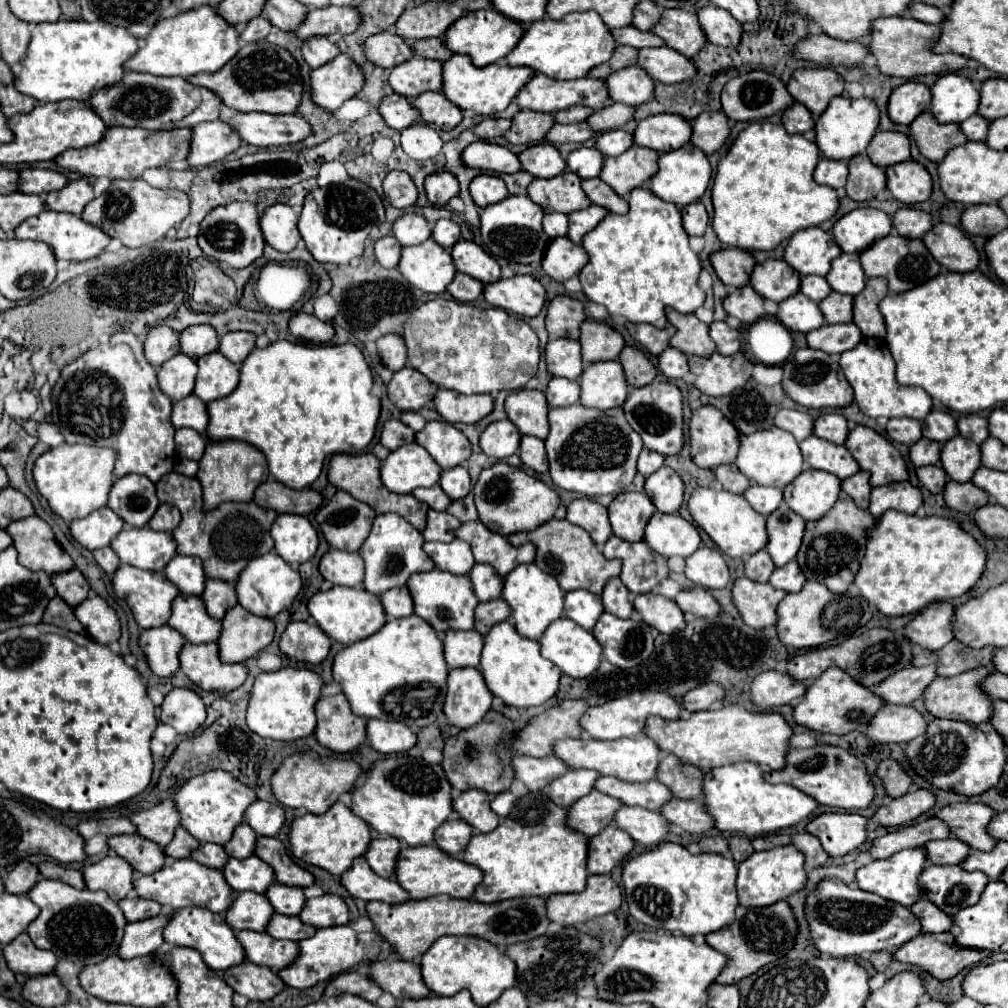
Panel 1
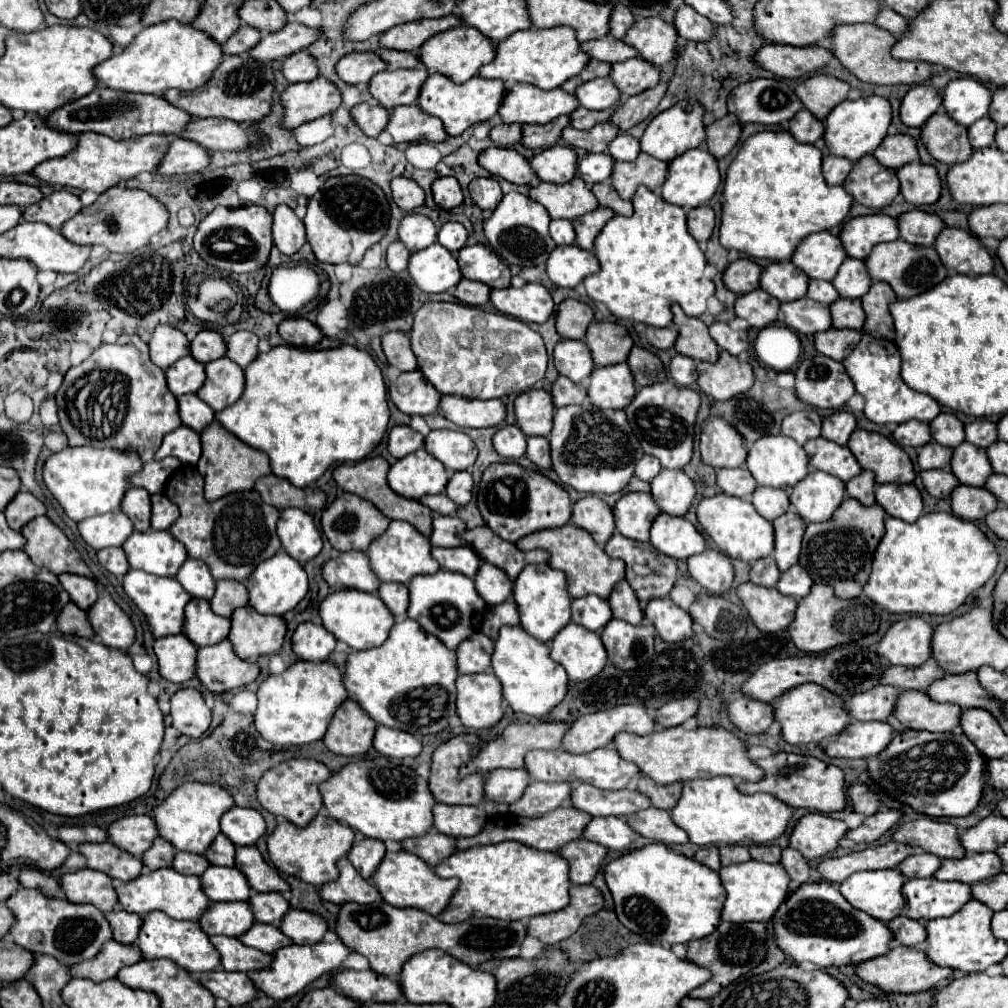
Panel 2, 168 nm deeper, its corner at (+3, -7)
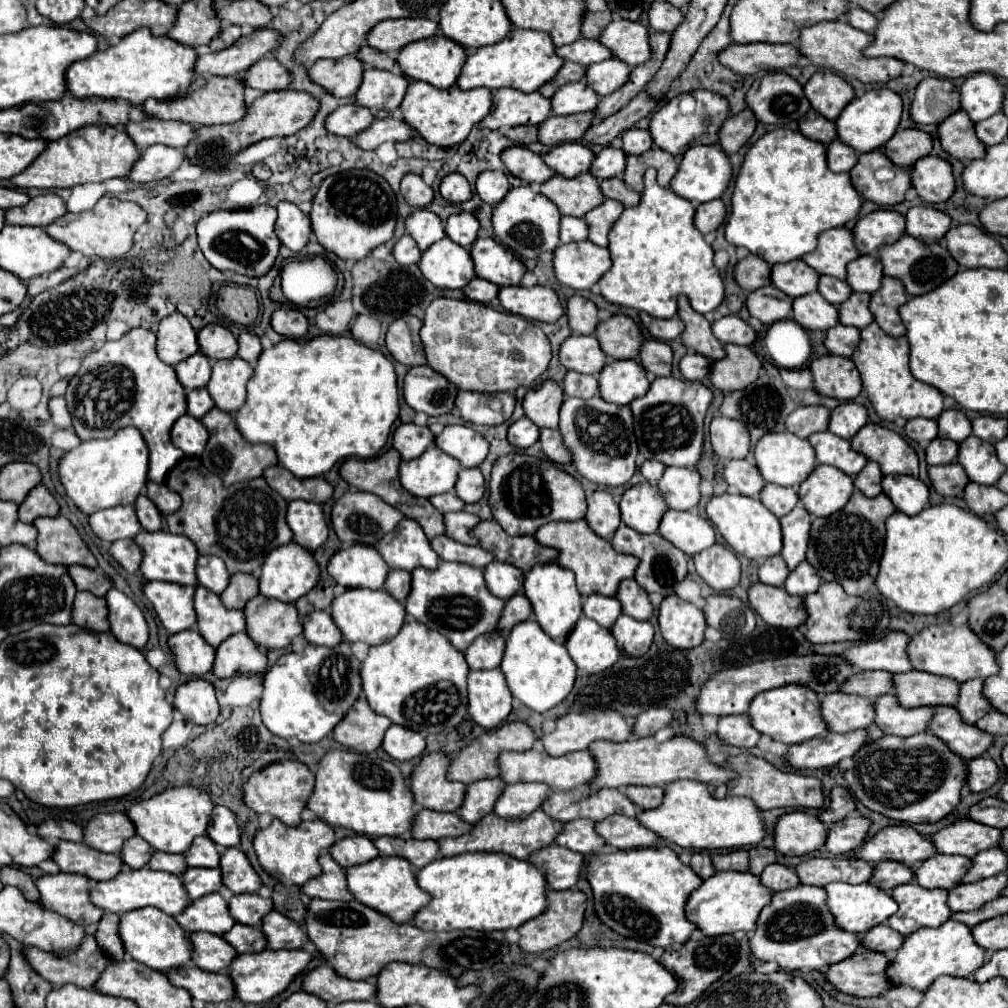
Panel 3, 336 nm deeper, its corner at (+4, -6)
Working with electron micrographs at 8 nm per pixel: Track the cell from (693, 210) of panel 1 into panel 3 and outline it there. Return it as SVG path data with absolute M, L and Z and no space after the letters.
M712 200L712 202L704 202L698 206L694 222L702 234L708 234L708 232L714 232L724 222L724 216L726 216L724 202Z

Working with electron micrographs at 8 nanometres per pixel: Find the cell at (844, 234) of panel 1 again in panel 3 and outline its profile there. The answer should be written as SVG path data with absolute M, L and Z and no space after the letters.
M882 208L864 218L854 226L854 242L860 254L876 254L884 244L894 244L906 234L906 218L894 210Z

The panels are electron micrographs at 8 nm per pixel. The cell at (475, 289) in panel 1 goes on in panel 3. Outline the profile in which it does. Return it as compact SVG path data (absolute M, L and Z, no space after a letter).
M472 278L472 282L468 282L468 286L464 286L462 290L470 300L490 304L492 300L496 300L500 288L496 284L492 284L492 282L486 282L484 278Z

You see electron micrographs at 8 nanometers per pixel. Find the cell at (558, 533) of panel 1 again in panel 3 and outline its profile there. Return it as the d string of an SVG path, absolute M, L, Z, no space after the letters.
M586 520L578 522L552 522L540 528L534 538L550 548L560 550L558 564L564 568L570 568L576 574L576 586L582 596L590 594L604 594L604 596L616 596L618 584L626 578L634 578L634 572L638 568L636 556L620 554L612 548L612 544L604 538L600 538Z

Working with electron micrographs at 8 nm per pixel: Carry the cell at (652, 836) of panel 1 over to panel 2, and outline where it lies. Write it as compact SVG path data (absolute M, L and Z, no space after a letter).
M595 817L583 833L585 839L601 843L609 849L627 851L635 839L635 831L629 827L629 823L621 817Z

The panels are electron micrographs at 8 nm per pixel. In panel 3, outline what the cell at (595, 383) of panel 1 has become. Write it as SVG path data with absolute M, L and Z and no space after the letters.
M612 360L600 372L600 396L612 404L630 404L648 392L650 382L636 360Z

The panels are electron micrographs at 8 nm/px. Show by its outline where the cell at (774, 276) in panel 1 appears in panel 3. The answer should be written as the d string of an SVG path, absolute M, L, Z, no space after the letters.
M792 260L788 264L772 266L774 286L790 298L814 292L818 288L818 278L820 274L814 268L810 268L804 260Z

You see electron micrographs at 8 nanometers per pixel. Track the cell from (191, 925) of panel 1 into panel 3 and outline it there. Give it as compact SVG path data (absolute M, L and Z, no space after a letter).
M152 906L148 908L140 908L140 910L132 910L120 916L120 924L118 924L118 936L124 944L126 954L132 956L132 960L146 964L158 972L168 972L176 966L182 966L186 962L190 962L190 946L188 946L188 936L184 930L180 930L178 922L164 914L162 910L156 910Z

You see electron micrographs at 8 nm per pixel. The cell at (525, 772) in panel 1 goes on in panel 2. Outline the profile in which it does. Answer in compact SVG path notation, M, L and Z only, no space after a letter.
M495 769L487 775L485 795L493 801L515 803L521 799L525 789L531 783L531 775L527 769Z

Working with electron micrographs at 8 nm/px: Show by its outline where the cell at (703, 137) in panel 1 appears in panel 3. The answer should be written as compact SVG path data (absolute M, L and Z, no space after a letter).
M744 110L736 116L730 116L728 122L724 122L720 130L720 146L724 148L726 154L736 154L754 134L756 130L756 116L752 110Z

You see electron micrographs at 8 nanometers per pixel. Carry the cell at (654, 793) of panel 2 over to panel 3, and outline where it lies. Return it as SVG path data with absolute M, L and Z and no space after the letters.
M628 786L626 788L626 796L640 806L642 810L648 808L656 808L660 806L662 798L664 798L664 788L648 788L648 786Z

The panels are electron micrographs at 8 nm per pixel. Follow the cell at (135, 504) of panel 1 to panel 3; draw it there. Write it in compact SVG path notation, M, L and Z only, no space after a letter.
M144 494L136 500L136 514L140 524L154 532L154 530L164 530L164 516L160 514L160 510L156 508L156 504L152 500L148 500Z

